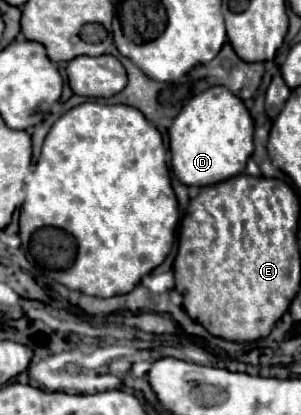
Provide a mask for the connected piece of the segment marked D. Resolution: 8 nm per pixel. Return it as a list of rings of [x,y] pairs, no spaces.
[[[213,86],[193,96],[169,128],[171,170],[181,184],[209,186],[241,174],[253,154],[253,120],[245,104],[225,86]]]

